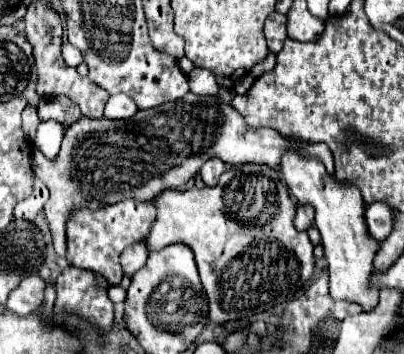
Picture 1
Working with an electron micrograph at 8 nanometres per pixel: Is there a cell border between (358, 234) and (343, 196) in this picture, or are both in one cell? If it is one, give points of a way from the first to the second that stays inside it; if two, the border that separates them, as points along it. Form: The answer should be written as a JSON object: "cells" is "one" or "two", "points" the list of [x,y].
{"cells":"one","points":[[353,215]]}

